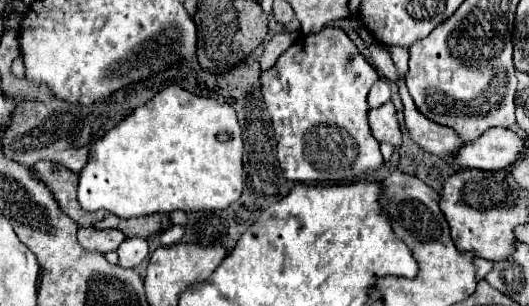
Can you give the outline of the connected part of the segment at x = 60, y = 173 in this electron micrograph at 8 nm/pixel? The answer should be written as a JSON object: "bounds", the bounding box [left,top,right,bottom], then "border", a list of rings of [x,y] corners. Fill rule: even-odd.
{"bounds":[35,161,105,227],"border":[[[41,161],[35,165],[41,181],[53,191],[55,199],[59,201],[63,213],[67,213],[73,221],[77,221],[81,227],[91,227],[95,221],[101,221],[105,211],[85,211],[77,203],[77,179],[79,175],[75,171],[69,171],[67,167],[57,167],[57,163]]]}

